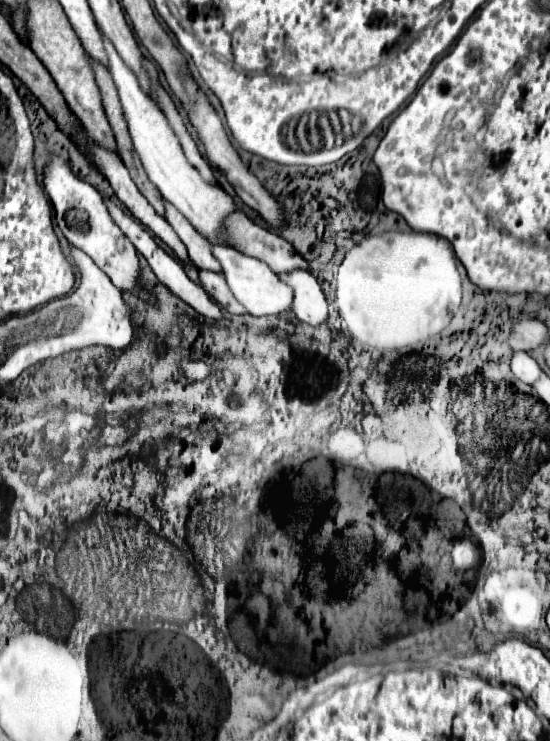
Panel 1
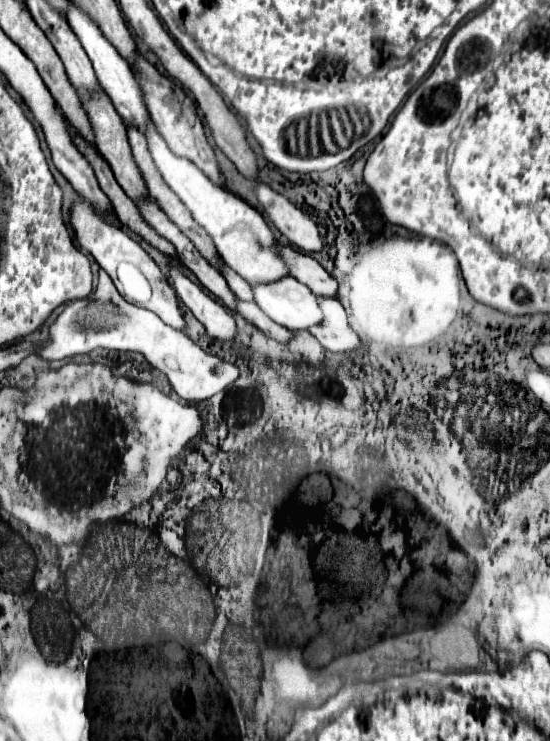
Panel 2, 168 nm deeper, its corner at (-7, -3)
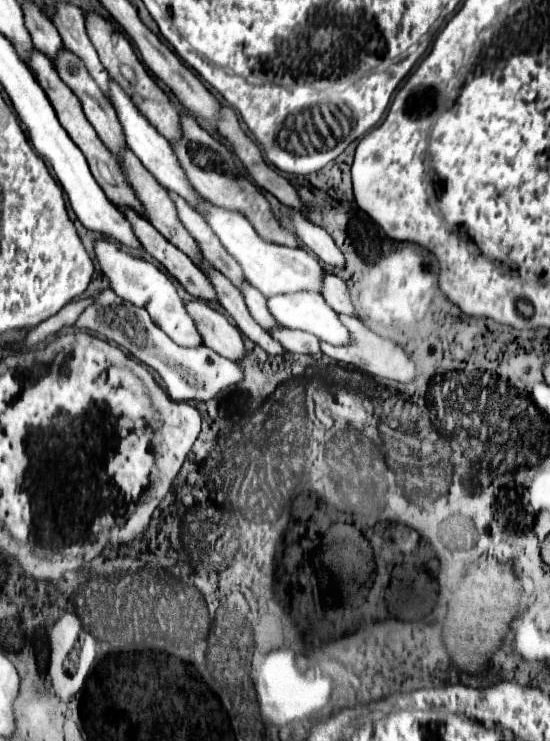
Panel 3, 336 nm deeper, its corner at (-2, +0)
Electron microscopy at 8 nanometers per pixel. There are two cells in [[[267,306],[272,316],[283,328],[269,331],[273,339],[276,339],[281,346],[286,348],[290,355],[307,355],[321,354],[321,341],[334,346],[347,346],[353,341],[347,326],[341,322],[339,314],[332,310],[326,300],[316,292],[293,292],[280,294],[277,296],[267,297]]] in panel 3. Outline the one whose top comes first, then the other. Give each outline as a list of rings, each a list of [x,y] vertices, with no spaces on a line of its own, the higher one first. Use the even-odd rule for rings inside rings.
[[[293,292],[267,297],[267,306],[272,316],[284,328],[298,329],[317,336],[320,341],[334,346],[347,346],[353,341],[347,326],[341,322],[339,314],[332,310],[326,300],[316,292]]]
[[[280,328],[269,331],[273,339],[276,339],[281,346],[286,348],[290,355],[307,355],[313,357],[312,354],[321,354],[321,341],[317,336],[313,336],[308,332],[298,329]]]

